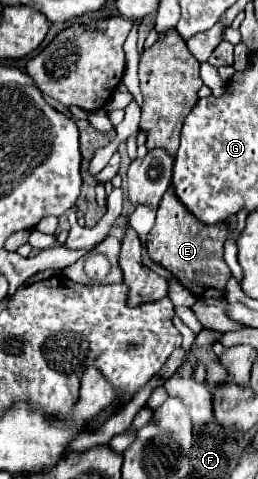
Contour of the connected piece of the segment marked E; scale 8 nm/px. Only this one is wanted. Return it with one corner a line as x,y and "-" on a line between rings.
168,190
158,206
156,222
148,232
148,254
156,264
170,270
196,298
224,298
226,282
230,280
230,268
224,262
224,242
226,226
200,226
200,222
176,202
172,190

